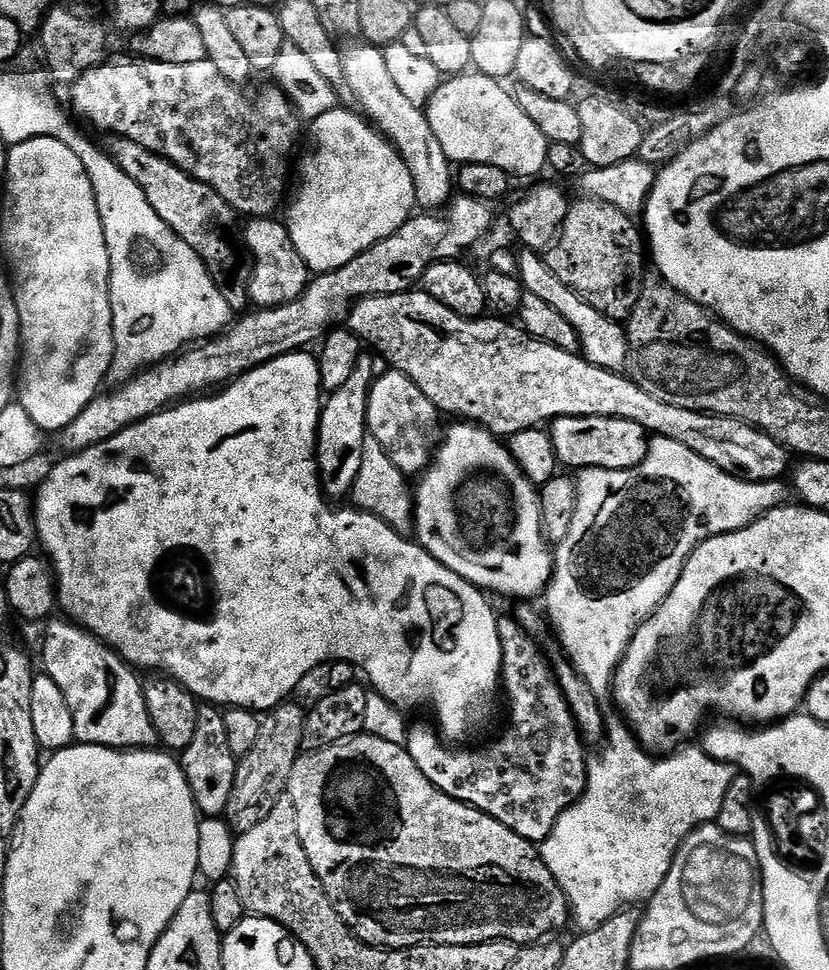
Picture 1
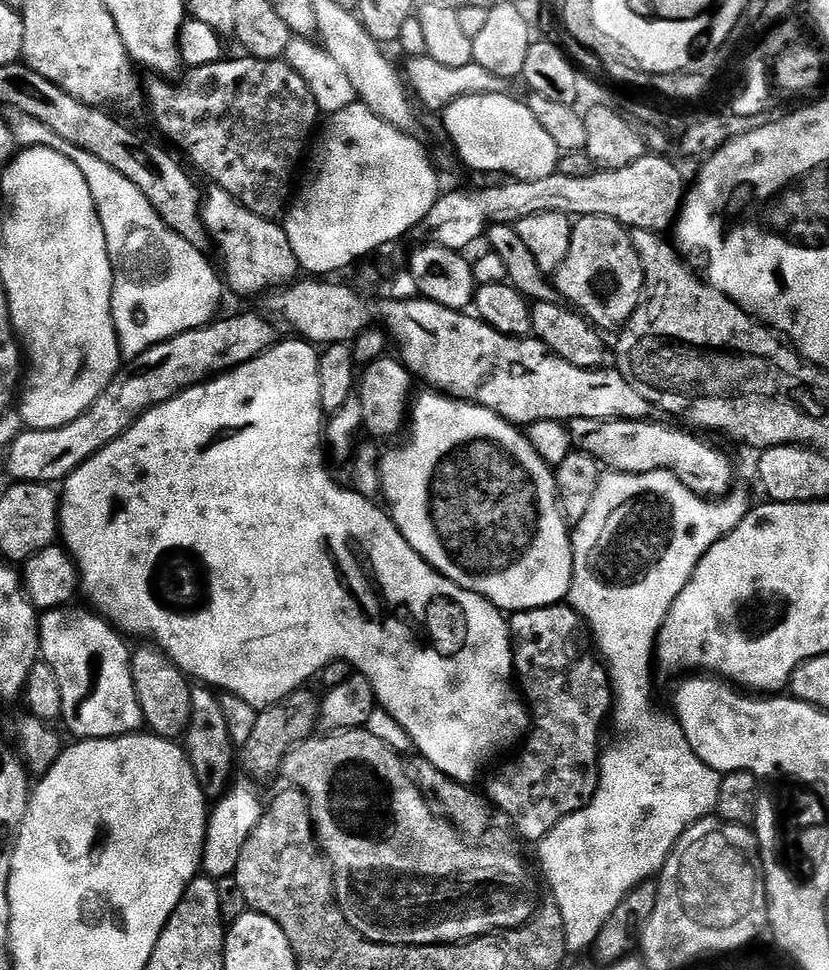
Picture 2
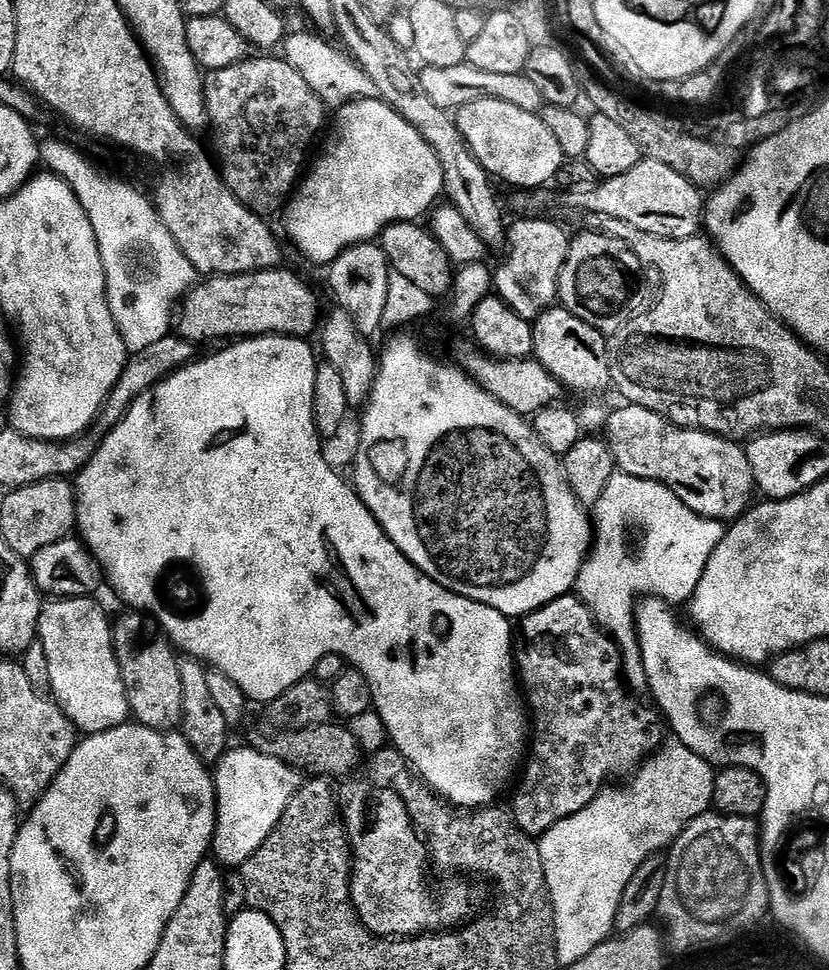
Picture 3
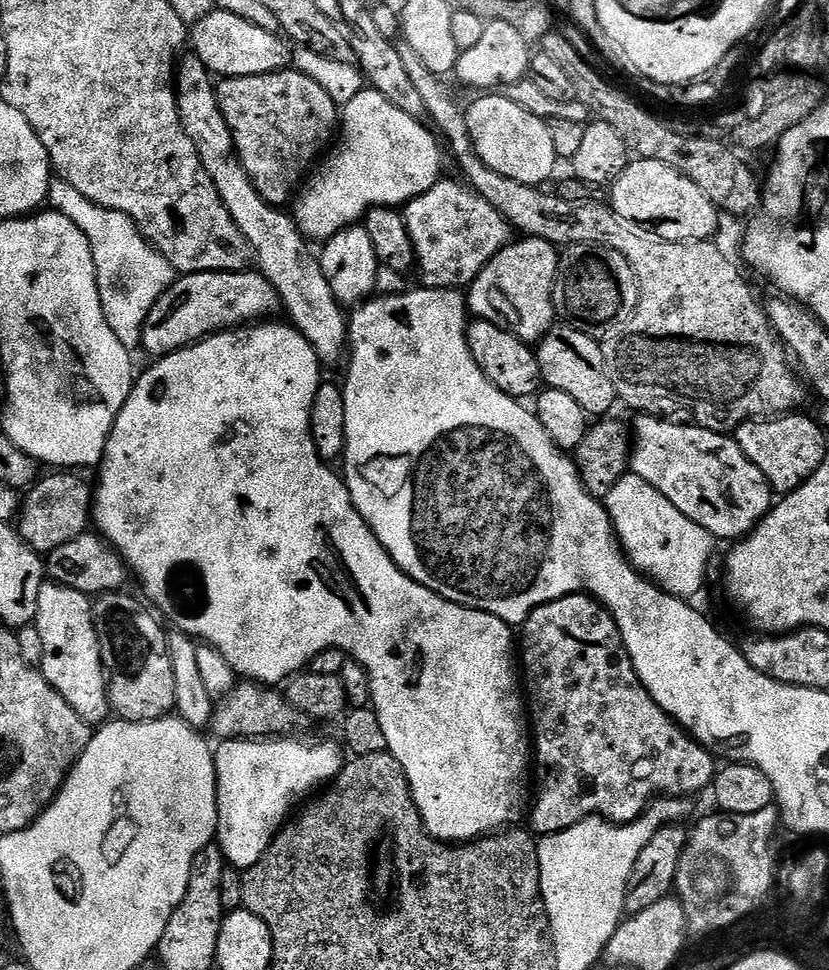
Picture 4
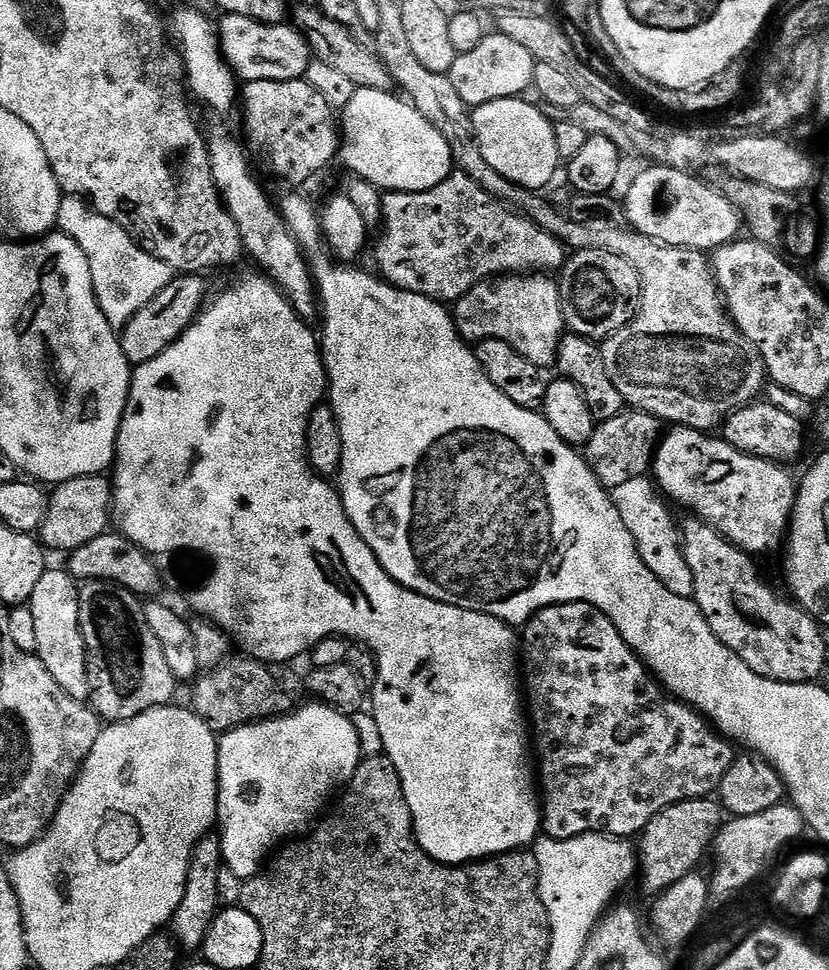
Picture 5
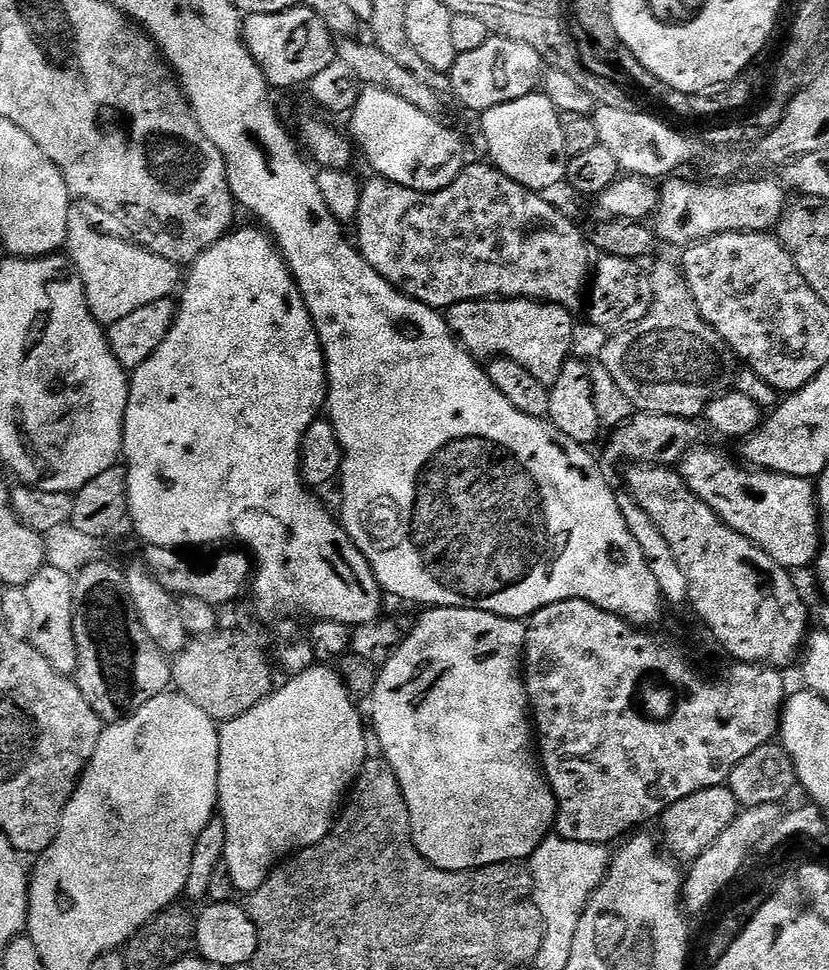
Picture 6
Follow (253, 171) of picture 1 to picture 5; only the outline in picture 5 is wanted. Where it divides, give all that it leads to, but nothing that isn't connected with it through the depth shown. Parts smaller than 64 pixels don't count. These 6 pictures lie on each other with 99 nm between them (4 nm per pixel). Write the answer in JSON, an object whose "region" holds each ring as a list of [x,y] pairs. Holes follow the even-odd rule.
{"region":[[[307,79],[299,80],[250,80],[242,88],[242,108],[244,104],[244,128],[252,139],[252,144],[264,155],[266,163],[280,180],[288,184],[304,184],[312,180],[328,163],[337,159],[342,143],[342,132],[338,127],[337,113],[310,86]]]}

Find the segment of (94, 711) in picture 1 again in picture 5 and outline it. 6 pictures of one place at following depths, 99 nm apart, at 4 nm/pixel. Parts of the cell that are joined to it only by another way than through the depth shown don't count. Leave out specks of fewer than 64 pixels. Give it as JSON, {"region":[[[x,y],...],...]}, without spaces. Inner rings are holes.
{"region":[[[49,567],[34,586],[34,594],[28,599],[26,607],[34,614],[38,646],[35,655],[50,670],[50,678],[70,694],[70,698],[87,701],[88,695],[88,655],[86,642],[80,629],[80,588],[63,567]]]}

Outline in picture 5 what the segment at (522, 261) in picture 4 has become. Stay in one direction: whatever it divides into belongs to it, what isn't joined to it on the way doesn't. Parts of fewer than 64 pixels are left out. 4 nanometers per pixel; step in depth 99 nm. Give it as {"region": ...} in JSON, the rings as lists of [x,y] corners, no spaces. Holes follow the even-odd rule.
{"region":[[[513,274],[484,280],[455,301],[454,319],[465,340],[506,342],[541,370],[555,365],[560,340],[566,335],[560,285],[548,274]]]}

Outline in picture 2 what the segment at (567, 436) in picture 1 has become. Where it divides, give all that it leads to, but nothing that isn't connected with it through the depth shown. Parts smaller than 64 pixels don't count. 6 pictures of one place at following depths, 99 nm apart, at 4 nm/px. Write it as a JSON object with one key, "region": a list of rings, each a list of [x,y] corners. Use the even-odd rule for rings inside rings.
{"region":[[[574,420],[568,424],[568,438],[577,452],[590,454],[605,469],[613,472],[673,472],[694,494],[719,498],[733,487],[732,464],[724,452],[699,440],[691,431],[667,428],[647,420]]]}

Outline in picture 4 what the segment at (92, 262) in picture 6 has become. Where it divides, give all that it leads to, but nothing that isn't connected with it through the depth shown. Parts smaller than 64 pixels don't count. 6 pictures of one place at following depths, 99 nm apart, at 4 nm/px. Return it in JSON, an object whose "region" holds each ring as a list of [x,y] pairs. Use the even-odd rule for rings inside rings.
{"region":[[[53,179],[48,191],[47,203],[55,211],[66,214],[78,230],[86,234],[90,250],[94,254],[94,266],[98,278],[98,294],[102,298],[102,310],[110,330],[118,337],[118,342],[130,350],[141,347],[140,332],[144,328],[150,310],[162,298],[162,294],[172,285],[174,269],[165,256],[149,244],[140,232],[140,227],[126,214],[90,202],[74,186],[64,180]]]}

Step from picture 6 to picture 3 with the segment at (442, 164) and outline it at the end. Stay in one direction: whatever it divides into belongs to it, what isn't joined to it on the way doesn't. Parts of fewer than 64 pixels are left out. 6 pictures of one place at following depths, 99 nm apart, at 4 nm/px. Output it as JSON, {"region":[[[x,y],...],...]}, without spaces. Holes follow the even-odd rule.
{"region":[[[361,98],[359,100],[352,100],[346,106],[335,109],[334,116],[336,116],[336,121],[334,121],[333,124],[331,121],[330,127],[323,137],[323,140],[325,139],[324,149],[321,150],[320,157],[318,157],[316,161],[314,161],[315,159],[311,161],[306,175],[299,181],[298,187],[293,191],[282,213],[284,228],[288,231],[288,236],[292,239],[293,246],[296,247],[310,263],[321,264],[321,266],[332,264],[334,258],[338,258],[338,254],[342,254],[348,248],[353,248],[355,244],[367,244],[375,241],[380,233],[392,224],[419,221],[421,219],[419,216],[422,215],[424,211],[425,215],[425,213],[441,199],[444,190],[442,166],[438,162],[434,150],[430,150],[426,138],[422,138],[422,134],[418,134],[418,130],[414,130],[414,126],[410,126],[410,122],[406,122],[406,118],[402,118],[398,115],[389,104],[385,104],[384,101],[379,98]]]}

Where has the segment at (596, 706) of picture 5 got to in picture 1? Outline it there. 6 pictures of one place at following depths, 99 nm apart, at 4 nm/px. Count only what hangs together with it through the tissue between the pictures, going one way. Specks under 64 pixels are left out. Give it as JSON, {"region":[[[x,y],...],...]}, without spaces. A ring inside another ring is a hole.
{"region":[[[501,615],[496,622],[502,646],[502,692],[508,695],[508,729],[497,740],[481,748],[460,748],[464,746],[446,742],[431,723],[416,724],[408,728],[406,747],[410,758],[418,762],[418,770],[422,770],[422,774],[426,774],[438,790],[450,794],[450,798],[461,800],[463,804],[469,804],[471,808],[477,808],[479,812],[485,812],[490,818],[502,822],[502,826],[514,830],[514,834],[539,846],[554,830],[558,817],[580,799],[588,785],[590,759],[584,753],[586,741],[572,716],[568,699],[556,681],[553,665],[550,660],[548,664],[543,650],[536,645],[537,637],[527,632],[519,620],[508,616]]]}

